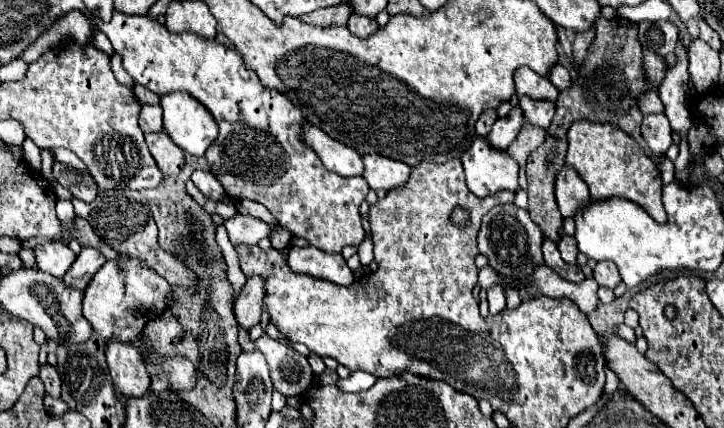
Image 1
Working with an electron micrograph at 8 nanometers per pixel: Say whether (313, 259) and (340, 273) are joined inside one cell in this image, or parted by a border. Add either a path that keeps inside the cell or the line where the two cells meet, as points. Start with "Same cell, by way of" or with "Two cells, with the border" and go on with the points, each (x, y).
Same cell, by way of (328, 263)

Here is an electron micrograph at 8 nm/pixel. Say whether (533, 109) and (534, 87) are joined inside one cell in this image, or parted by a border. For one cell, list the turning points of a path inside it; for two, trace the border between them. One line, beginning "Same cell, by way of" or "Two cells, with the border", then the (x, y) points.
Two cells, with the border (519, 97), (528, 95), (530, 96), (530, 98), (533, 99), (548, 99), (555, 102)

